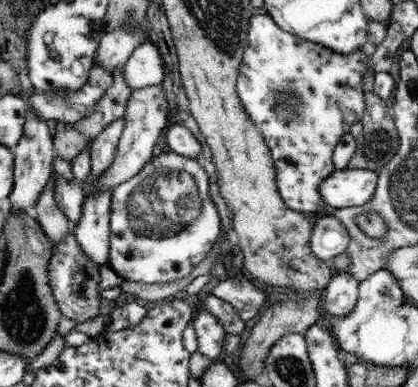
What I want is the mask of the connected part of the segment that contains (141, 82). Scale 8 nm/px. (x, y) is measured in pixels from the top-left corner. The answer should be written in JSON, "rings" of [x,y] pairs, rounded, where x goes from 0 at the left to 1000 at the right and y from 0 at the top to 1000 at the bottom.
{"rings":[[[352,106],[313,137],[294,165],[294,202],[316,235],[380,220],[395,204],[395,165],[373,114]]]}

